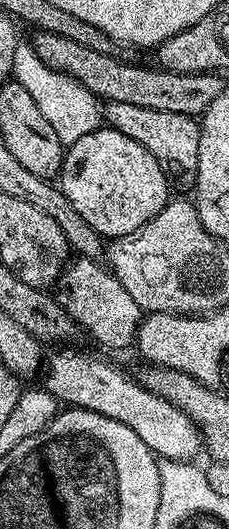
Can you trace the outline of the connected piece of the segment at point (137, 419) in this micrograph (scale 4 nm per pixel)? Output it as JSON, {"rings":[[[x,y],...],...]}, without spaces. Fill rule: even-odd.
{"rings":[[[66,345],[63,351],[45,360],[45,375],[44,390],[58,398],[59,404],[83,407],[128,425],[128,429],[132,429],[155,456],[183,461],[199,458],[198,450],[201,452],[204,444],[198,426],[190,420],[190,415],[164,401],[164,397],[156,397],[156,393],[142,386],[133,374],[125,375],[116,364],[90,351],[77,351],[74,345]]]}

